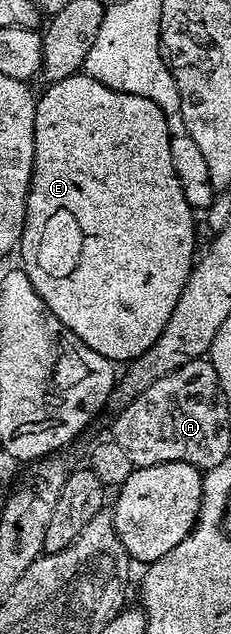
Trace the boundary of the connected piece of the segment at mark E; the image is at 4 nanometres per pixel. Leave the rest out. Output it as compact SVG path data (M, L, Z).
M86 72L70 74L69 77L62 78L59 82L51 82L48 87L48 90L43 95L41 93L38 95L35 104L35 151L33 152L33 168L31 169L31 187L27 193L27 215L23 221L23 237L19 240L17 254L23 257L24 263L22 262L22 265L25 267L35 291L41 296L41 300L45 300L45 304L53 312L53 316L57 316L57 320L61 320L61 324L65 324L65 328L69 328L69 332L76 334L86 346L93 348L93 352L105 356L112 364L120 364L119 362L128 364L141 356L161 336L162 329L165 328L169 318L173 315L174 308L177 307L178 298L182 296L187 278L190 276L193 263L197 258L197 251L195 252L196 215L193 213L191 205L185 200L185 192L181 188L181 180L177 180L177 172L173 172L173 152L171 151L173 135L169 132L169 124L167 123L167 118L161 112L161 108L157 108L151 100L145 100L144 97L133 96L125 92L117 92L113 88L93 80Z

